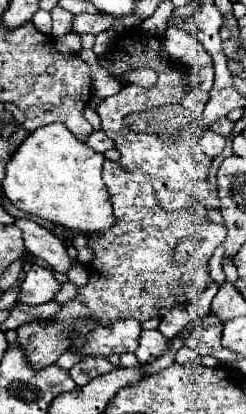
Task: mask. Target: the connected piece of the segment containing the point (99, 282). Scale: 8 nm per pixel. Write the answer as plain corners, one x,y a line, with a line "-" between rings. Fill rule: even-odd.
105,160
103,164
103,180
107,186
107,192
113,202
113,216
115,224
109,230
101,230
97,234
89,236
89,246
95,252
93,260
87,264
89,268
89,280
85,286
79,288
77,296
65,304
61,304
59,312
41,324
21,324
17,328
17,340
25,348
27,360
33,364
33,368
53,364
79,334
87,334
91,326
105,324
111,326
119,320
151,320
151,318
163,318
167,310
187,304
201,296
209,288
209,268
207,262
211,260
215,248
225,240
225,226
215,224
211,220
201,220
195,210
163,210
155,198
155,190
151,186
151,178
143,172
125,170
119,162
-
183,238
197,238
199,246
197,252
187,260
185,266
179,266
175,262
175,248

